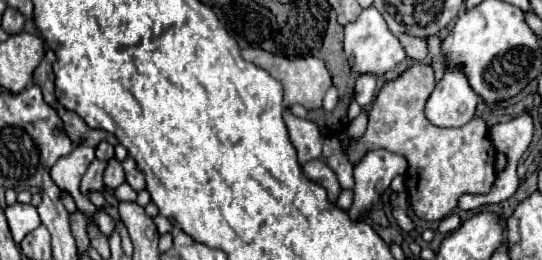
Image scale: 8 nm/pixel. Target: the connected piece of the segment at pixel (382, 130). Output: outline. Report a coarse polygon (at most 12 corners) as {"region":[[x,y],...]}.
{"region":[[414,63],[372,103],[348,145],[400,153],[424,221],[488,193],[496,149],[482,115],[436,127],[424,115],[430,65]]}

